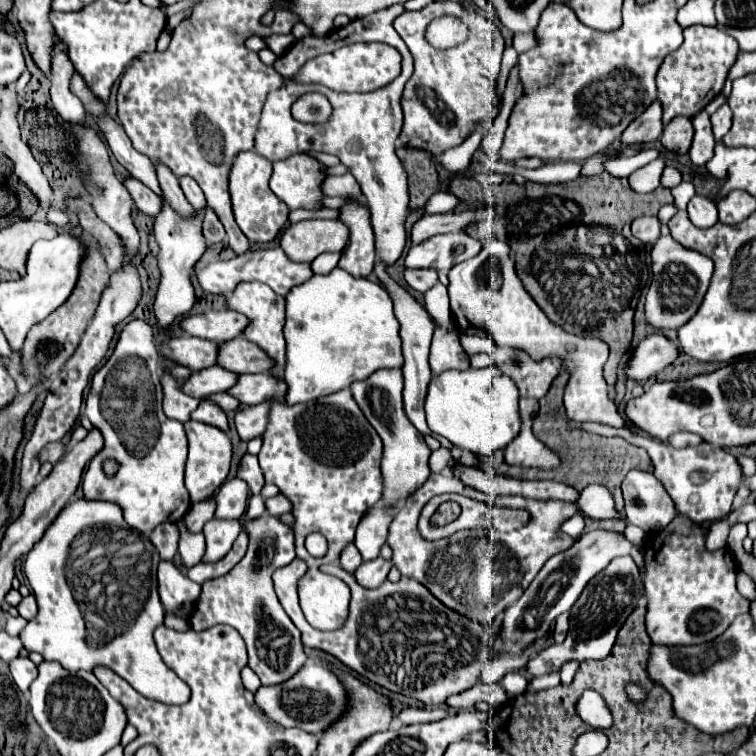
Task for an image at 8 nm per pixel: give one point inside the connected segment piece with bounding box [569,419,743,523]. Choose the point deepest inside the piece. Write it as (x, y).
(702, 480)

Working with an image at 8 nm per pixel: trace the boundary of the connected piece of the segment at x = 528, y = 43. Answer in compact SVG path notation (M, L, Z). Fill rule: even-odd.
M515 33L513 35L513 47L517 53L527 51L527 47L535 47L535 35L533 33Z

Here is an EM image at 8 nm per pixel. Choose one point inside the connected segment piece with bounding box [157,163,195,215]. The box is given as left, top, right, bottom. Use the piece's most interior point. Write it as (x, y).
(168, 181)

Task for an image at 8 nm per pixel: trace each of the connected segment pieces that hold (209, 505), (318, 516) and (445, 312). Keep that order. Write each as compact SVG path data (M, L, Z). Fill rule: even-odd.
M207 499L207 501L199 501L191 505L191 509L185 515L185 523L189 531L199 533L203 531L203 525L211 521L213 517L215 517L215 499Z
M349 389L337 391L327 397L319 397L311 403L301 403L295 407L287 407L275 401L271 409L271 419L267 431L263 435L263 447L259 451L259 463L265 473L265 483L275 483L279 491L291 499L293 515L295 515L295 549L297 557L303 559L309 569L317 569L319 565L333 563L339 559L341 549L355 539L355 529L363 513L373 507L383 497L383 475L381 475L381 457L383 443L371 423L365 419ZM309 533L325 535L329 543L329 551L325 557L313 557L305 549L305 537Z
M437 283L435 289L425 293L425 307L429 311L429 315L435 319L435 323L447 331L455 331L453 319L451 319L451 311L449 311L449 295L447 295L447 287Z

